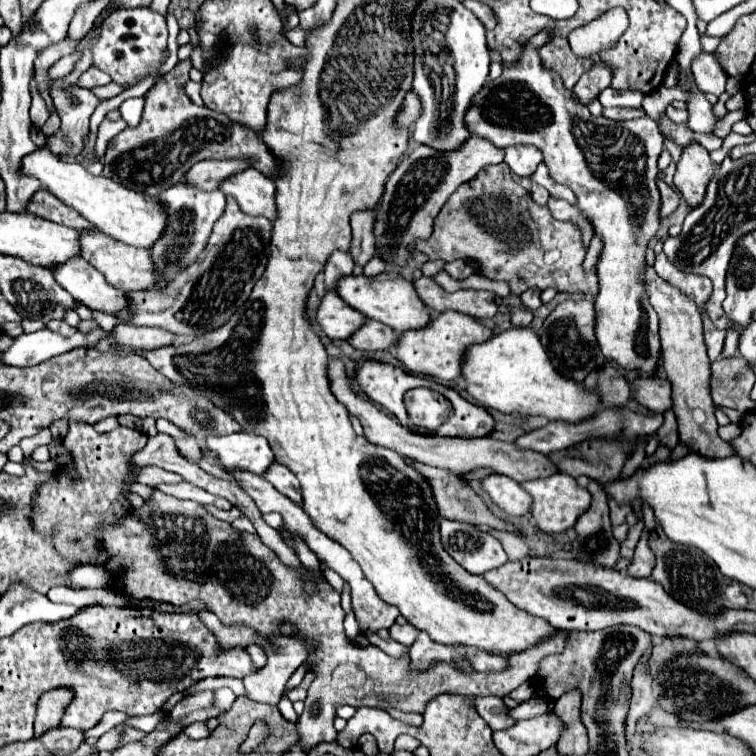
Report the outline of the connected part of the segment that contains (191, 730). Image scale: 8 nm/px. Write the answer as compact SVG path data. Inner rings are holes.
M193 723L185 729L185 735L193 737L193 739L199 739L199 737L207 737L211 735L211 729L207 727L207 723Z

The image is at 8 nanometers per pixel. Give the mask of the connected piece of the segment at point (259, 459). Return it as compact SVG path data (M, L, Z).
M231 433L225 437L209 437L207 449L219 455L219 461L225 469L239 467L257 475L263 475L275 461L275 455L267 439L251 433Z

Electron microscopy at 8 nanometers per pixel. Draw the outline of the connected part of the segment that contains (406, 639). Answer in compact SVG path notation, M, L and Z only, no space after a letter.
M395 623L395 625L389 629L389 635L391 635L391 639L395 639L395 641L407 645L407 647L411 647L411 643L413 643L415 637L419 635L419 631L417 631L415 627L411 627L409 623L405 623L405 625L397 625L397 623Z

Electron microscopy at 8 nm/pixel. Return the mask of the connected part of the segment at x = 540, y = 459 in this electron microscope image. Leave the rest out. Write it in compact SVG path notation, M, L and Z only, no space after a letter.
M329 357L327 363L327 375L331 381L331 393L337 397L339 403L343 403L349 411L349 415L357 417L363 425L365 437L381 447L393 449L403 457L411 457L415 461L441 467L441 469L451 469L457 473L471 473L477 469L489 469L497 475L507 475L515 479L517 483L539 479L539 477L549 477L557 473L557 467L551 463L549 455L531 451L531 449L521 449L515 443L505 443L497 441L493 437L481 437L481 439L451 439L451 437L437 437L437 435L421 435L415 431L409 431L407 427L401 427L393 417L387 417L385 411L381 411L375 403L371 403L365 395L355 391L349 383L345 363L337 357Z

